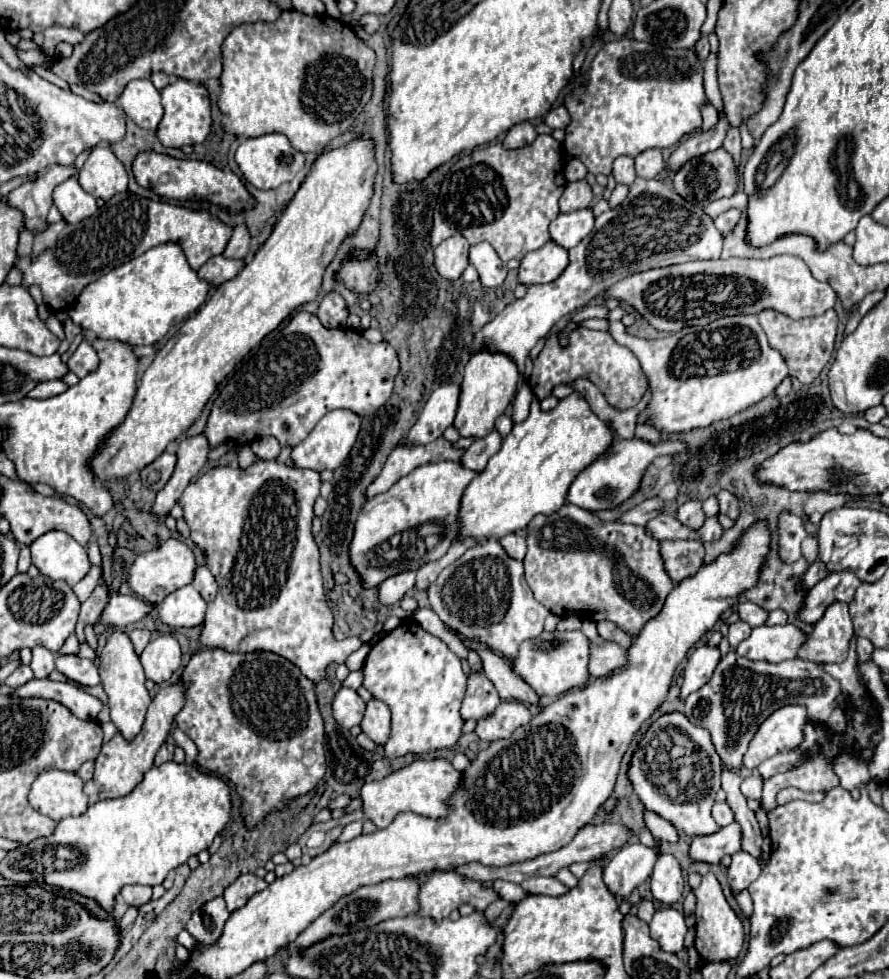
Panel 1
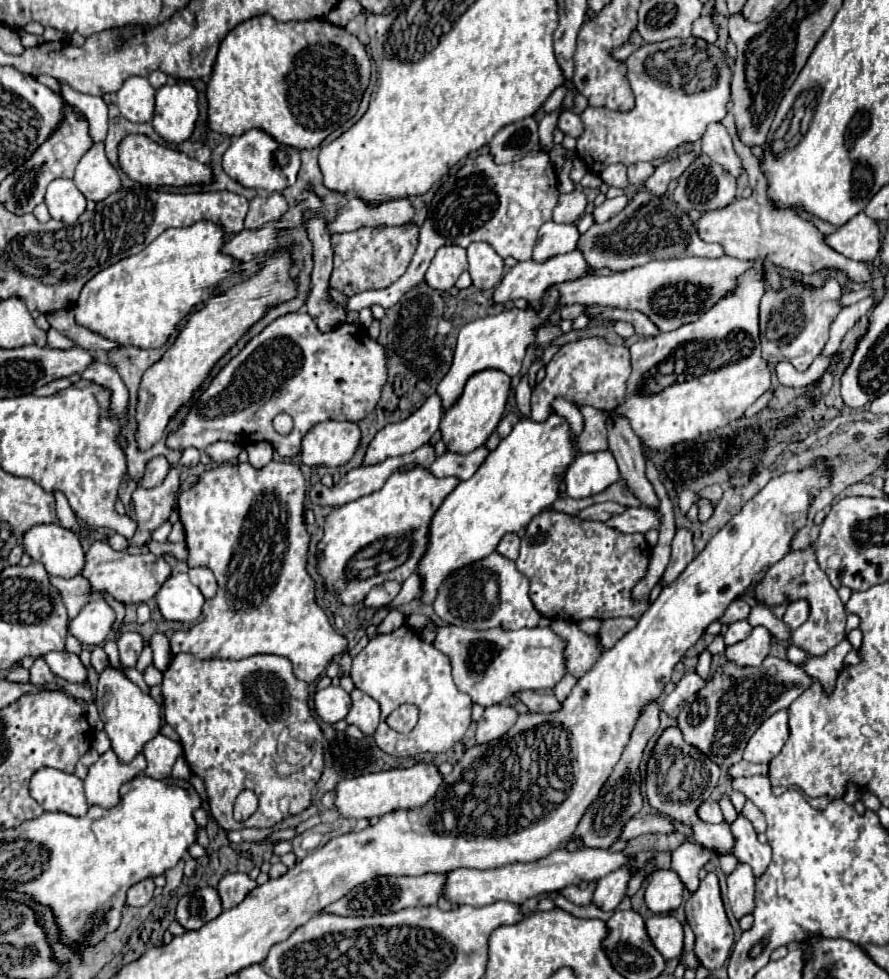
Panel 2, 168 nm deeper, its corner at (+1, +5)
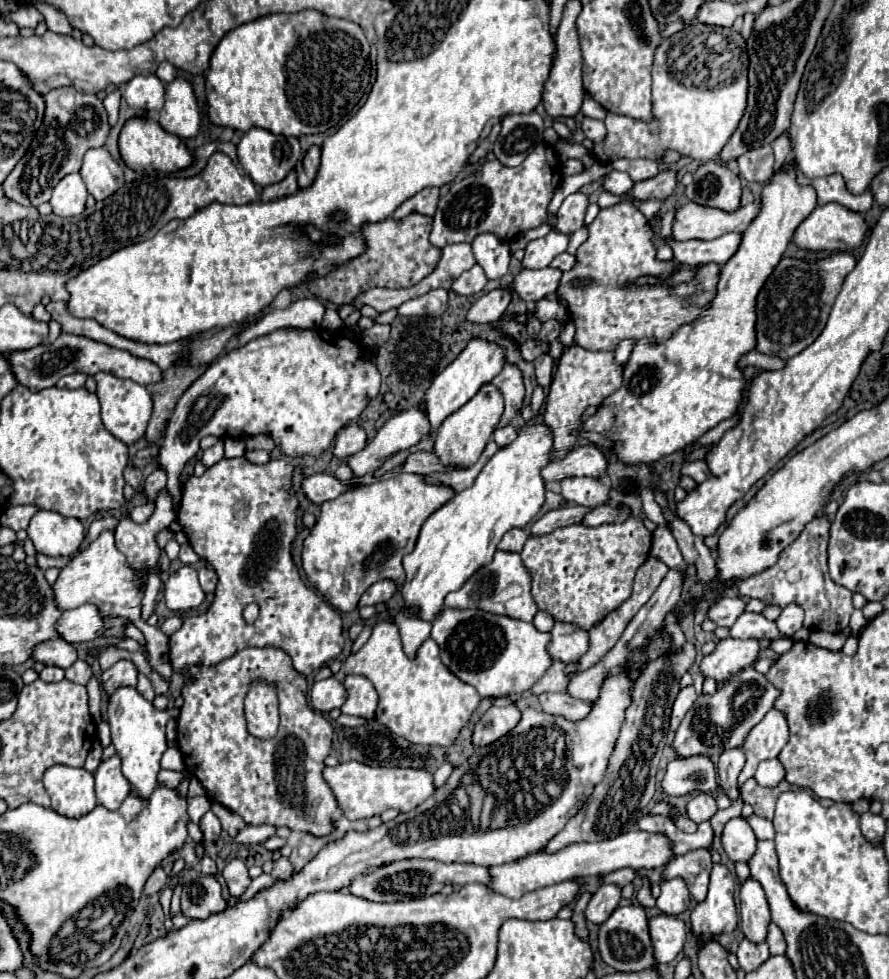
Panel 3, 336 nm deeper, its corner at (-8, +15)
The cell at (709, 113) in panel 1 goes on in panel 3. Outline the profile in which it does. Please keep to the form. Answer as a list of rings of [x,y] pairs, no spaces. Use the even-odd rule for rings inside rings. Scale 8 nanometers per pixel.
[[[767,144],[761,150],[745,152],[743,156],[739,156],[737,164],[739,164],[741,176],[745,176],[745,180],[763,184],[765,180],[769,180],[773,176],[773,166],[775,166],[773,148]]]

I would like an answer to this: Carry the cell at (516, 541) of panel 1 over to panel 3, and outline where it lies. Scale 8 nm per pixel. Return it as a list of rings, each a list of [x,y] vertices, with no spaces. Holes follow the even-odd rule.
[[[513,528],[513,530],[509,530],[509,532],[503,536],[503,540],[499,542],[497,550],[521,552],[525,542],[527,542],[527,532],[525,532],[525,530],[519,530],[519,528]]]

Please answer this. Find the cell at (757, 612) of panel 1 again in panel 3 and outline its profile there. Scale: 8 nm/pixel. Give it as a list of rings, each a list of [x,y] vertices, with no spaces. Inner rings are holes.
[[[721,598],[707,610],[707,618],[713,620],[717,626],[731,628],[735,620],[743,614],[745,602],[741,598]]]

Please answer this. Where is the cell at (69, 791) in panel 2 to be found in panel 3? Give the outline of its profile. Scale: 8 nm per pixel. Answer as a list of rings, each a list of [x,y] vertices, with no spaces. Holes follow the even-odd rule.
[[[51,766],[43,776],[51,798],[51,810],[67,818],[79,818],[97,806],[93,774],[83,768]]]

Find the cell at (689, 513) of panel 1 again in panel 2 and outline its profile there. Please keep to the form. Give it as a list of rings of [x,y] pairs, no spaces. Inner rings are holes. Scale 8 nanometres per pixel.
[[[678,528],[676,536],[672,540],[672,556],[670,564],[662,576],[662,586],[670,584],[678,574],[692,562],[694,558],[694,544],[692,544],[692,532],[688,528]]]

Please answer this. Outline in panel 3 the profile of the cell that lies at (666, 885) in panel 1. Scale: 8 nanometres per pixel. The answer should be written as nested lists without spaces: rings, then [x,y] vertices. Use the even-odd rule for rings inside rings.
[[[667,880],[661,884],[661,896],[657,898],[657,908],[663,914],[679,916],[681,912],[685,912],[689,902],[691,902],[691,896],[683,880]]]

